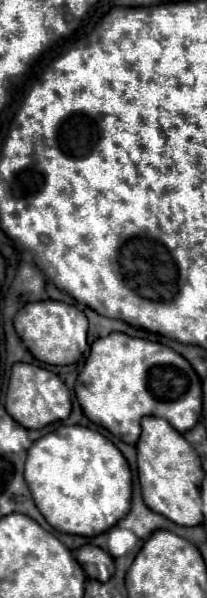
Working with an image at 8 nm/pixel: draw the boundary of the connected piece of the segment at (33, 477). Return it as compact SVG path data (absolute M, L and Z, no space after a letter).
M59 426L27 450L25 482L45 520L63 534L85 538L113 528L131 508L131 470L117 446L85 426Z

